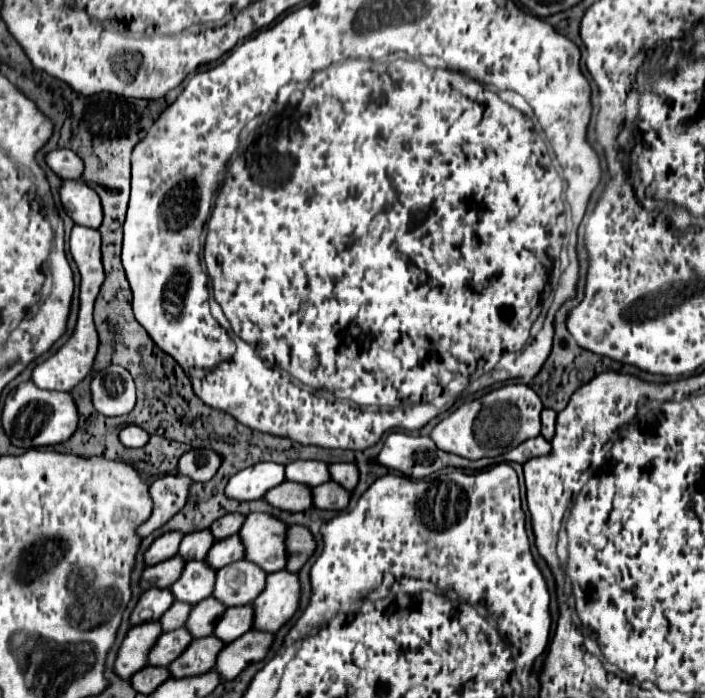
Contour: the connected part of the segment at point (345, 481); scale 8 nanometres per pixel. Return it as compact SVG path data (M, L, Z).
M334 463L330 465L330 475L348 491L354 491L358 485L358 467L354 463Z

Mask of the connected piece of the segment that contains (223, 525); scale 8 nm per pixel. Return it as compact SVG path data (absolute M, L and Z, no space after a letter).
M228 513L220 519L216 519L216 523L212 523L210 529L216 539L226 539L226 537L236 535L242 529L244 521L246 521L246 517L242 513Z

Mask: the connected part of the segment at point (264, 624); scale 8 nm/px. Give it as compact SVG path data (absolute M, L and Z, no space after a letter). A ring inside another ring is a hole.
M276 571L268 575L266 589L254 599L254 629L276 633L288 623L300 605L300 579L290 571Z

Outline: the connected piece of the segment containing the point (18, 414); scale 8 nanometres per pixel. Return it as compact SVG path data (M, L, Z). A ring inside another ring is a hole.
M26 381L20 383L18 389L6 397L2 427L16 447L32 449L44 445L58 445L74 435L78 427L78 409L70 393L38 389L32 381Z

